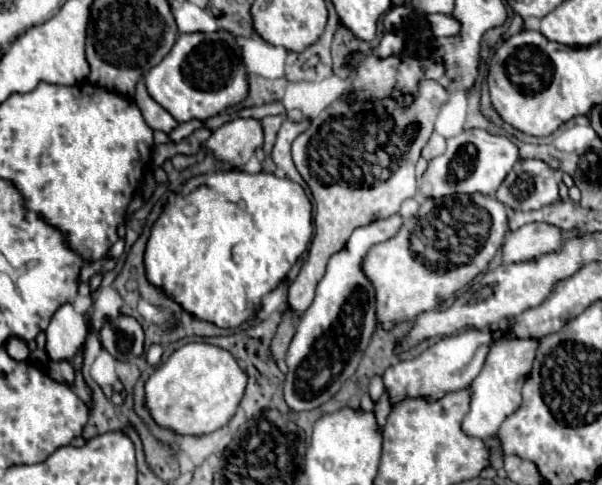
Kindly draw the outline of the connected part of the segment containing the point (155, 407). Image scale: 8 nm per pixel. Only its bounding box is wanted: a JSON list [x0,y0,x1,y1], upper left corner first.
[145,344,247,436]

